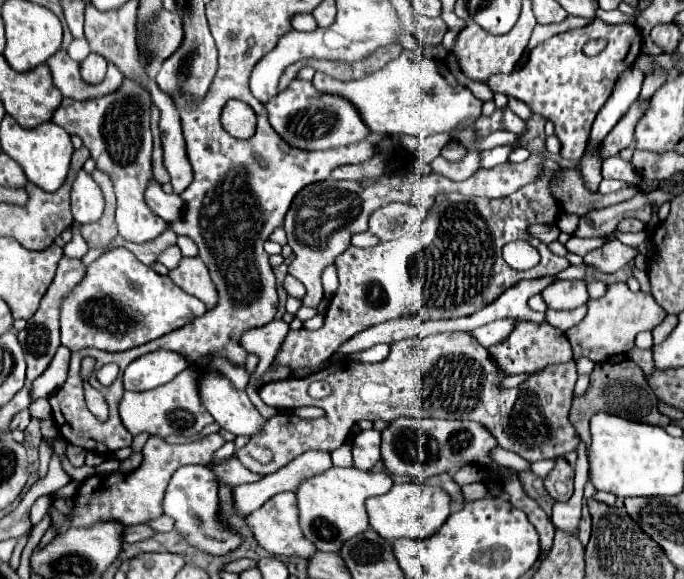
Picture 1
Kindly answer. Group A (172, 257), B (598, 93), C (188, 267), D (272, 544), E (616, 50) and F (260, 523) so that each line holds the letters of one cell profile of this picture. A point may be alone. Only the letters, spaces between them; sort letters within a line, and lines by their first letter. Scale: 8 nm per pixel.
A
B E
C
D F

